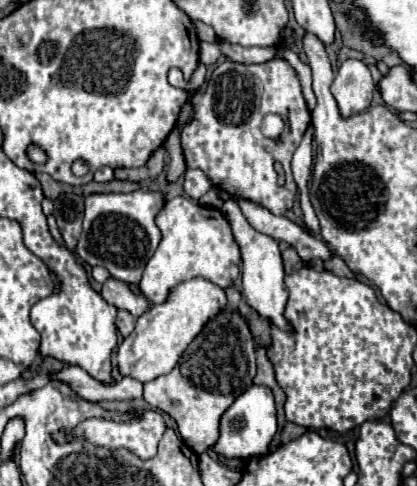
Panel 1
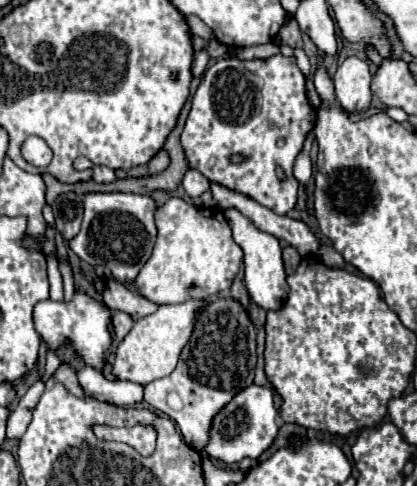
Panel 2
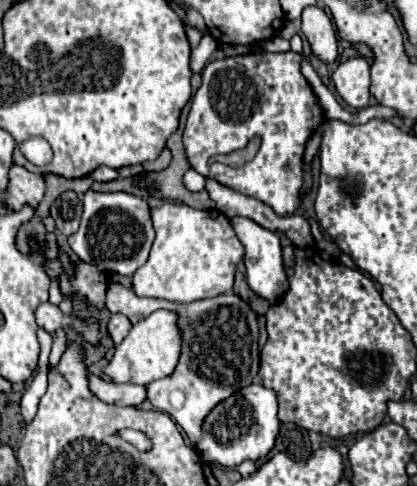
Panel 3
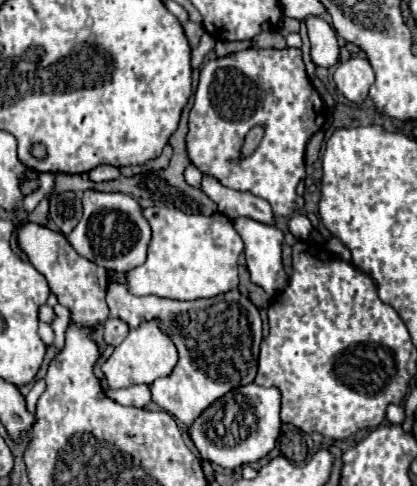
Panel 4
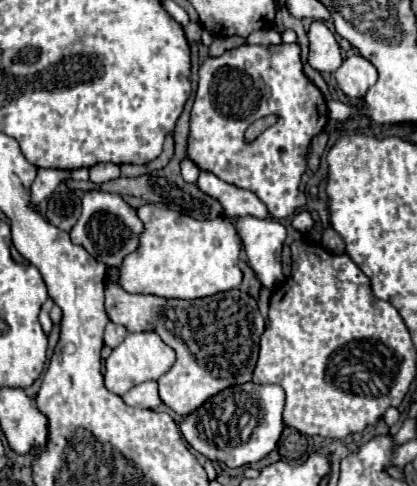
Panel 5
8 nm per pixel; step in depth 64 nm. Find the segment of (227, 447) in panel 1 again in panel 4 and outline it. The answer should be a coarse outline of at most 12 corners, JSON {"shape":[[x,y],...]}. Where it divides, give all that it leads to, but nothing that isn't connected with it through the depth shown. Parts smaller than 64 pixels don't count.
{"shape":[[254,382],[188,426],[222,468],[258,462],[282,426],[278,388]]}

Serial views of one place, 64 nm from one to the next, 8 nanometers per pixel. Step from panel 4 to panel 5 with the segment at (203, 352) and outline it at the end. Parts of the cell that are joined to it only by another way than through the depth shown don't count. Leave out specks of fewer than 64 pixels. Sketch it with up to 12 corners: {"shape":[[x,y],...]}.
{"shape":[[106,284],[106,314],[176,352],[180,416],[252,380],[264,318],[242,290],[200,300]]}

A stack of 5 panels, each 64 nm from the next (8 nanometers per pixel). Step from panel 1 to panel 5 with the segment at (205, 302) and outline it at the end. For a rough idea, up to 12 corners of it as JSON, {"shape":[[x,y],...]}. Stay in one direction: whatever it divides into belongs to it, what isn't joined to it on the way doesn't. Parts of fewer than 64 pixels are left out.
{"shape":[[156,332],[128,334],[104,366],[118,396],[158,380],[176,356]]}

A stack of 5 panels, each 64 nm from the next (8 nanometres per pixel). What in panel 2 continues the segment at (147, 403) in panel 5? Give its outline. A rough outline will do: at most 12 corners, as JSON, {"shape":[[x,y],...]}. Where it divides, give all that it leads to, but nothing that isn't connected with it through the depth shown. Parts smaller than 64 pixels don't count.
{"shape":[[94,368],[78,370],[84,392],[100,402],[134,406],[144,388],[106,380]]}

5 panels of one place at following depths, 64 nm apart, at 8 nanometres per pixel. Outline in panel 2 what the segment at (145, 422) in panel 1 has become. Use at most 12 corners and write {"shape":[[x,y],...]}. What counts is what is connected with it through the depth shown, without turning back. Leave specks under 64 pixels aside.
{"shape":[[94,426],[100,440],[130,444],[142,456],[156,446],[150,426]]}

